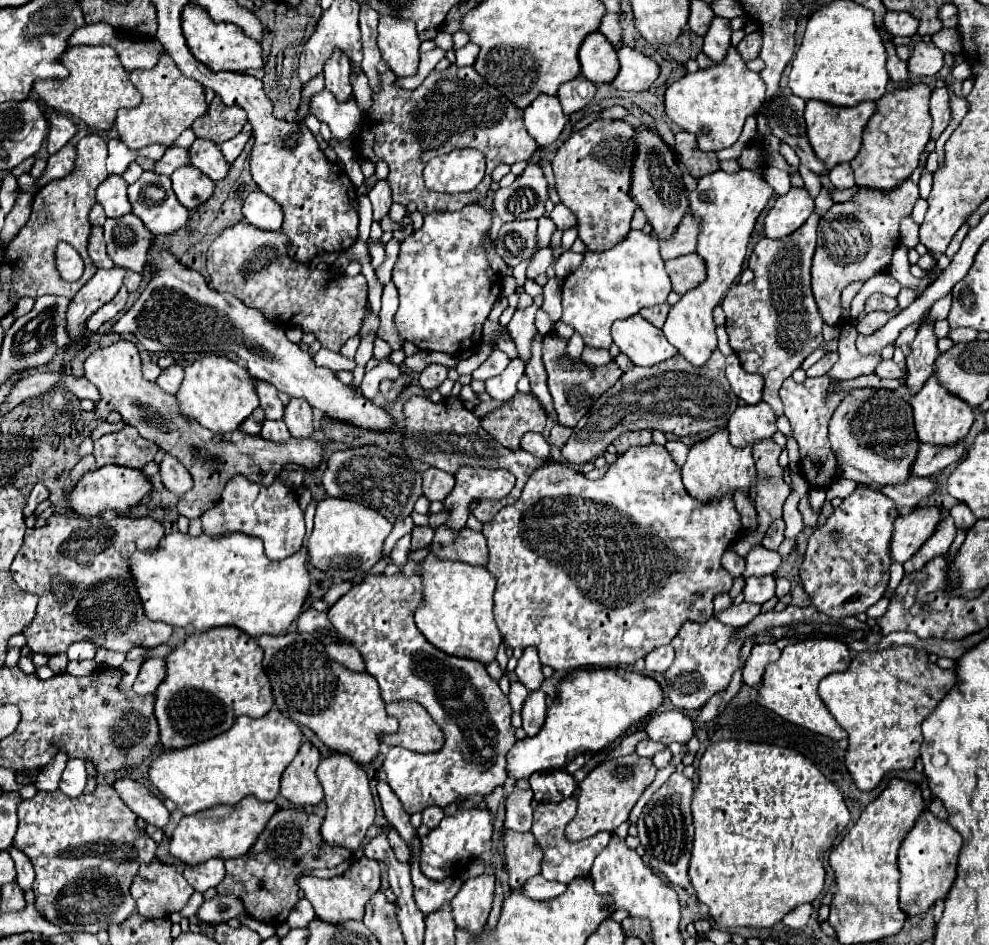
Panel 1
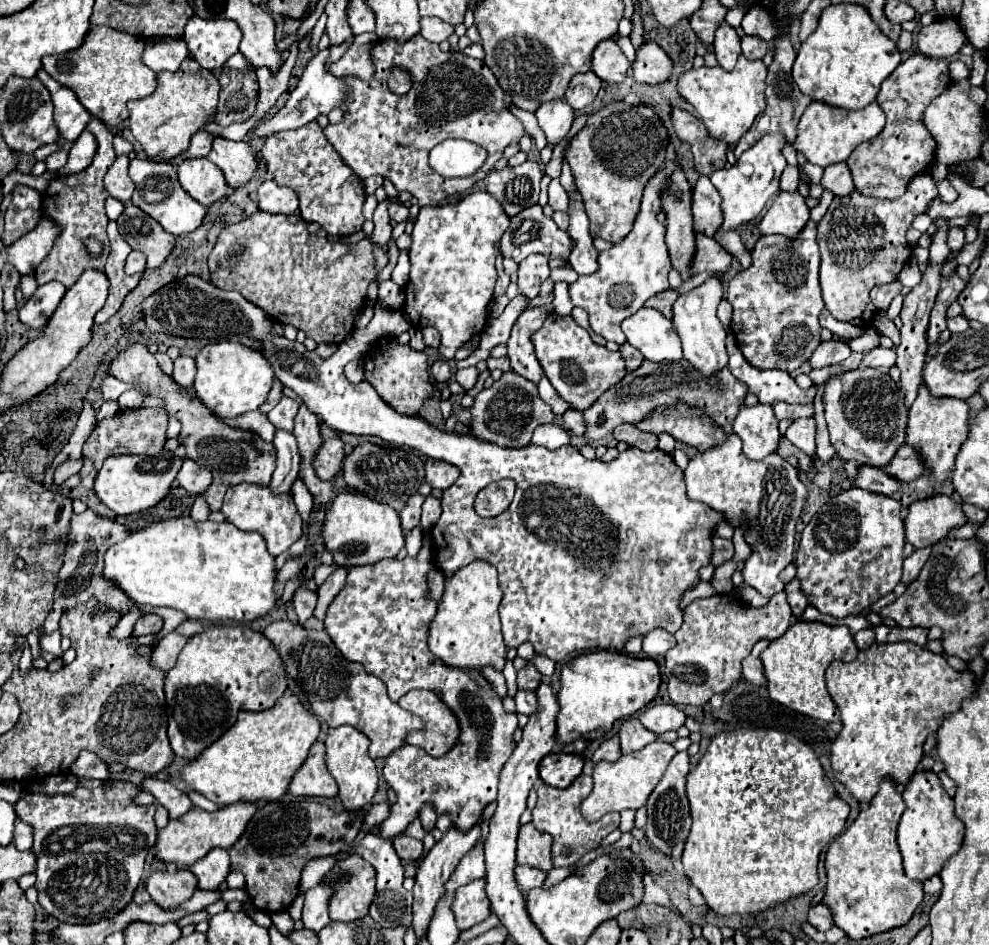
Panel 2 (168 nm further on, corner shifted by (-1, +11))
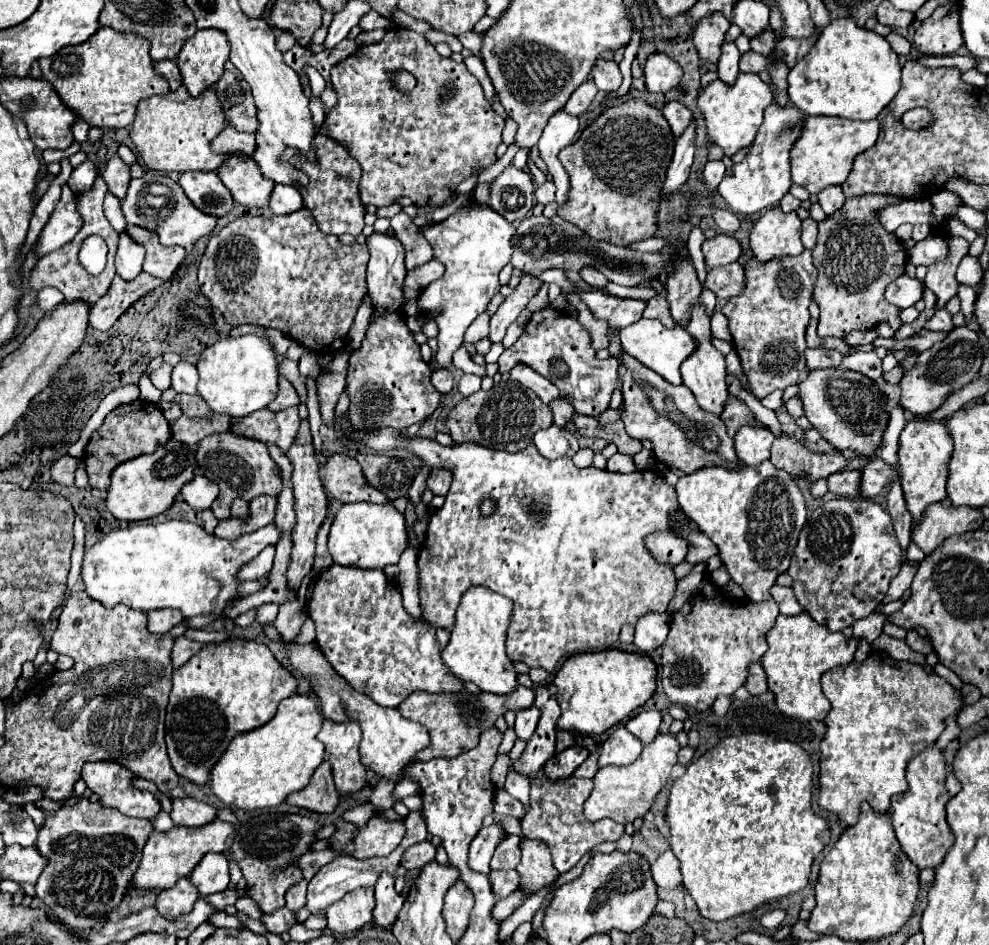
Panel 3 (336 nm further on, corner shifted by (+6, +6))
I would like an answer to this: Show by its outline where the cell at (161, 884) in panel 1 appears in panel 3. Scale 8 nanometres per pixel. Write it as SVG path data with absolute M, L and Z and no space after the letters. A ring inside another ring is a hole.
M179 878L173 888L159 892L155 908L163 918L171 920L191 912L197 898L199 898L199 892L195 890L195 886L187 878Z

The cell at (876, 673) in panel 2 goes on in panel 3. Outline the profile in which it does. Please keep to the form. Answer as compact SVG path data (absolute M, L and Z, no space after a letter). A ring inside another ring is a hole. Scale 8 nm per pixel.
M871 652L861 664L851 662L825 672L821 676L821 686L831 702L831 710L825 718L827 734L821 742L819 806L839 814L845 824L857 822L861 802L869 802L875 812L889 812L891 796L907 790L905 770L909 760L923 752L923 748L931 746L945 730L947 718L963 708L959 688L951 686L935 672L925 670L921 664L897 662L887 652Z

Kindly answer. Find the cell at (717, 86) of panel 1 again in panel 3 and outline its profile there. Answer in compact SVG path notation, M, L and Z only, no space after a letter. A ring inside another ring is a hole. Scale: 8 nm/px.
M739 72L735 84L723 84L721 80L713 80L697 94L697 108L703 112L707 134L713 144L725 150L725 156L733 156L737 150L753 144L755 134L763 122L763 110L773 102L773 94L769 86L757 74Z

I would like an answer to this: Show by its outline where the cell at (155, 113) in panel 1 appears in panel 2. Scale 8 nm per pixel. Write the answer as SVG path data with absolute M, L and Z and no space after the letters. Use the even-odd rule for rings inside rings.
M186 59L182 71L158 73L158 87L152 95L128 103L130 131L148 157L156 161L172 161L188 149L192 135L212 121L218 105L218 91L220 83L216 75L202 69L194 59Z

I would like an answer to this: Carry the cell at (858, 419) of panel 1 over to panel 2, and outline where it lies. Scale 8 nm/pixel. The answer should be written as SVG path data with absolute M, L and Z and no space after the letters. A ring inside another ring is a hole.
M858 367L834 375L824 385L824 415L830 431L830 441L840 459L856 461L858 465L886 467L894 457L894 451L906 439L906 415L904 395L888 373L878 369Z

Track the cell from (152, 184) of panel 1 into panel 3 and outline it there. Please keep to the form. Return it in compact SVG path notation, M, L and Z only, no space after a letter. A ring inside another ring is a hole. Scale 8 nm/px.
M145 172L141 178L133 178L127 196L121 202L121 210L129 224L157 232L159 240L165 246L193 246L201 236L207 236L217 224L217 218L203 214L187 200L185 192L177 182L159 172Z

